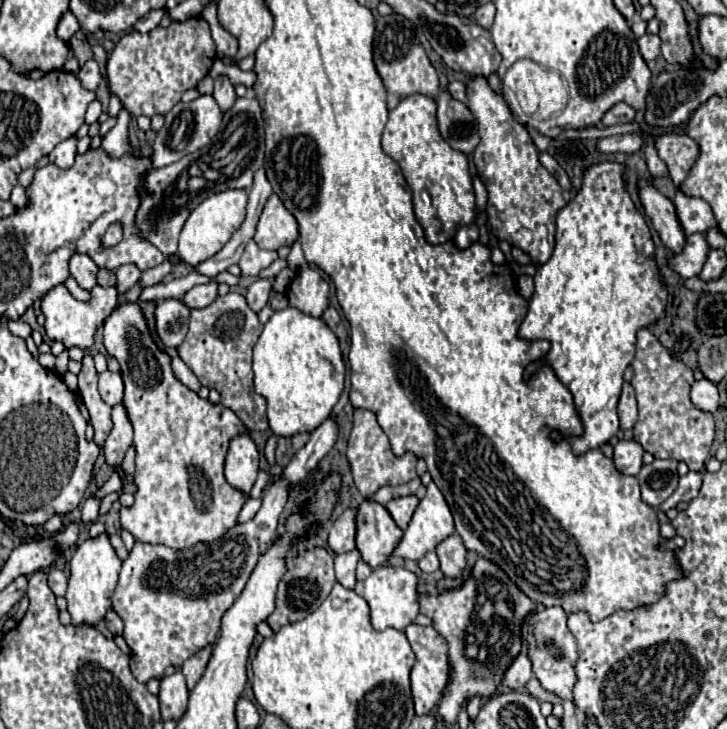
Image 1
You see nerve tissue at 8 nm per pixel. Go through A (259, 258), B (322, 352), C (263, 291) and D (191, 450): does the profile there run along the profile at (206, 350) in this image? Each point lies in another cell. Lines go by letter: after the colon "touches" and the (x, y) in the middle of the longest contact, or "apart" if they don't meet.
A: apart
B: touches (253, 379)
C: touches (248, 306)
D: touches (234, 413)

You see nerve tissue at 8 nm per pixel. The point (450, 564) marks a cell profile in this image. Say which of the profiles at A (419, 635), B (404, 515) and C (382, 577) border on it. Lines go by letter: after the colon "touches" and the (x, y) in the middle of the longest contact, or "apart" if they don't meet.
A: apart
B: apart
C: apart

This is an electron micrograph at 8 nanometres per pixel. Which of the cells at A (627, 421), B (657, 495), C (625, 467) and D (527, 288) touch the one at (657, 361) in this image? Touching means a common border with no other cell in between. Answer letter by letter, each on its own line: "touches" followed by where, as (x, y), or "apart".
A: touches (636, 401)
B: touches (666, 458)
C: touches (639, 443)
D: apart

